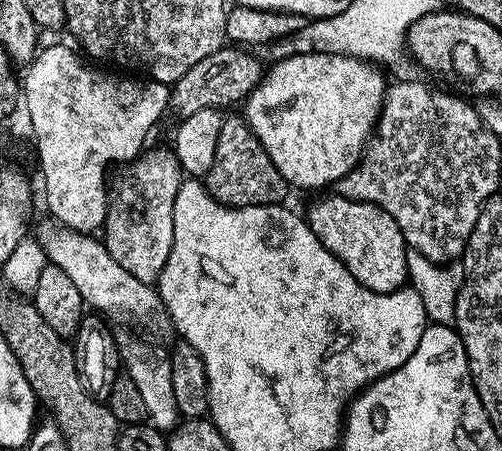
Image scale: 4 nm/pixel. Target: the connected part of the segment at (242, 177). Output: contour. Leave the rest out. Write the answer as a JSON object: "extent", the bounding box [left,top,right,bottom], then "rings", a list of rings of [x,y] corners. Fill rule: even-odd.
{"extent":[204,116,287,209],"rings":[[[223,116],[220,139],[216,139],[216,159],[204,178],[206,191],[214,201],[229,205],[231,209],[256,207],[257,205],[281,205],[287,199],[286,180],[276,171],[276,163],[268,159],[268,151],[256,139],[245,116]]]}

